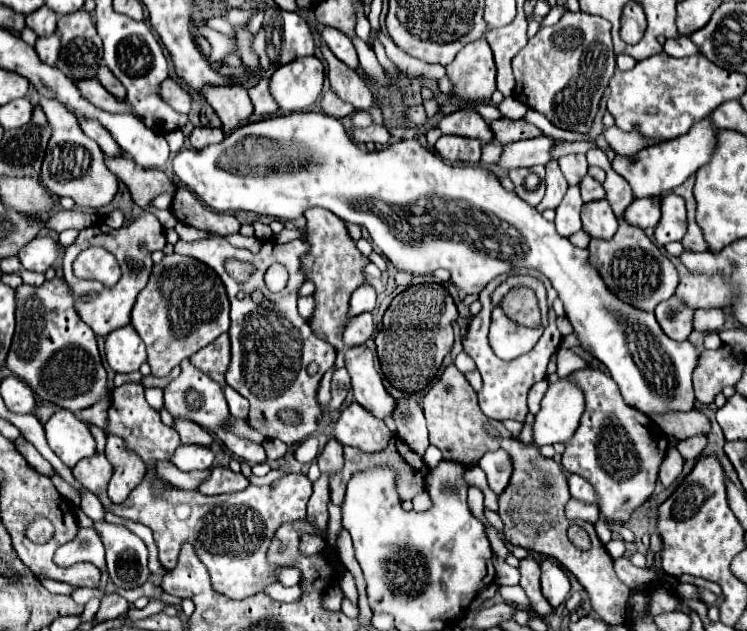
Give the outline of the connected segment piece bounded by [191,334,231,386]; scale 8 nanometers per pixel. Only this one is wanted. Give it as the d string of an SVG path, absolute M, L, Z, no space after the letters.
M221 334L217 340L207 344L207 348L193 354L191 362L199 366L203 372L211 374L211 378L215 378L221 386L225 386L225 372L227 372L229 358L231 358L229 350L231 350L229 334Z

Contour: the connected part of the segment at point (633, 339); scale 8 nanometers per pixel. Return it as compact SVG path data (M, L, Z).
M293 112L245 124L223 142L203 148L203 152L185 148L173 158L173 172L199 200L217 212L245 210L261 216L269 214L279 220L297 220L311 206L331 210L345 222L365 226L373 244L397 270L431 274L437 268L447 268L451 282L465 294L479 294L493 278L507 274L511 268L539 270L557 290L581 348L609 368L623 400L631 408L637 408L645 416L689 412L695 408L691 372L697 366L697 352L693 344L667 338L653 314L643 314L643 310L635 310L615 298L589 264L587 250L575 248L555 230L553 222L547 222L515 192L507 192L497 176L481 166L449 166L439 154L423 148L415 138L369 152L355 144L341 120L321 112Z

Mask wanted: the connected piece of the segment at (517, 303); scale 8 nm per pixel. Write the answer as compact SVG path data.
M515 288L505 298L503 308L511 318L525 326L539 326L539 306L533 290L529 288Z

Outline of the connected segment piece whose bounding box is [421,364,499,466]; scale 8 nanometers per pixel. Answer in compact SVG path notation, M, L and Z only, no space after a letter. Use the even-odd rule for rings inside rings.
M453 364L447 366L443 376L425 392L421 404L429 426L429 440L433 446L441 448L443 460L471 466L481 460L485 452L499 448L499 442L495 442L495 438L483 434L483 424L489 422L489 418L481 412L477 404L477 392Z

